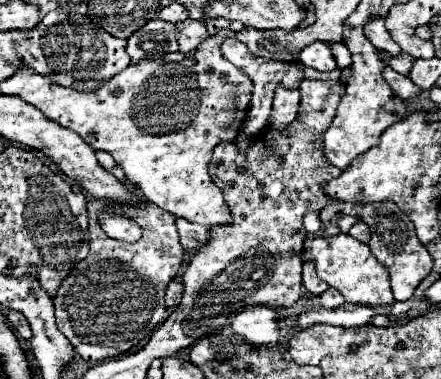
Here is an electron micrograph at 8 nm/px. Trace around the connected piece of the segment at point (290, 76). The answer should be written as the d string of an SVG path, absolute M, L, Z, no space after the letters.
M228 38L224 40L222 44L222 52L224 56L234 64L238 66L244 74L248 74L254 82L254 92L252 92L252 102L250 102L250 110L248 110L248 118L244 122L244 128L242 132L244 134L258 134L268 116L270 116L270 110L272 110L272 100L274 100L274 92L278 86L284 86L284 88L290 88L290 90L296 90L304 78L304 70L300 64L290 64L290 62L276 62L276 60L266 60L266 58L258 58L254 56L242 42L238 42L236 38Z

